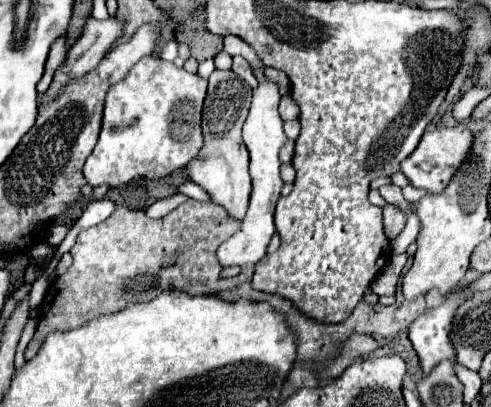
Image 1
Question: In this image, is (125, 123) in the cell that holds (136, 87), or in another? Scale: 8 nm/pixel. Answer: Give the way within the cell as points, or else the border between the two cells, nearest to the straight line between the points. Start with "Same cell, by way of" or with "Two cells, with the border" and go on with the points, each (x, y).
Same cell, by way of (135, 105)

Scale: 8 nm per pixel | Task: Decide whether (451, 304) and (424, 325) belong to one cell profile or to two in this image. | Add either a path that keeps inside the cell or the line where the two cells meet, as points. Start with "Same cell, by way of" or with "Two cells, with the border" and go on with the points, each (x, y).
Same cell, by way of (439, 319)

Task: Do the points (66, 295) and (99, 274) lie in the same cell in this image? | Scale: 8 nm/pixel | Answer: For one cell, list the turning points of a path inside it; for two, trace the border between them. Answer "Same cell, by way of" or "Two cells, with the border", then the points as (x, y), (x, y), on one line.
Same cell, by way of (80, 281)

